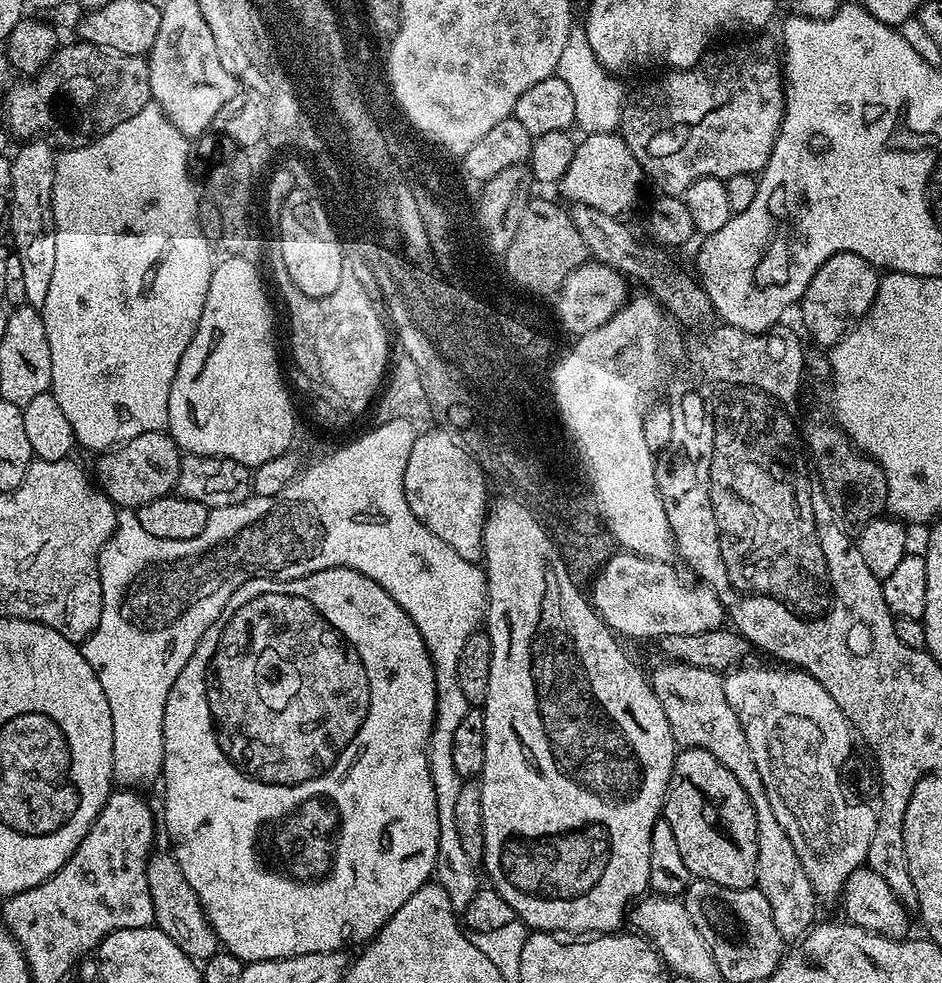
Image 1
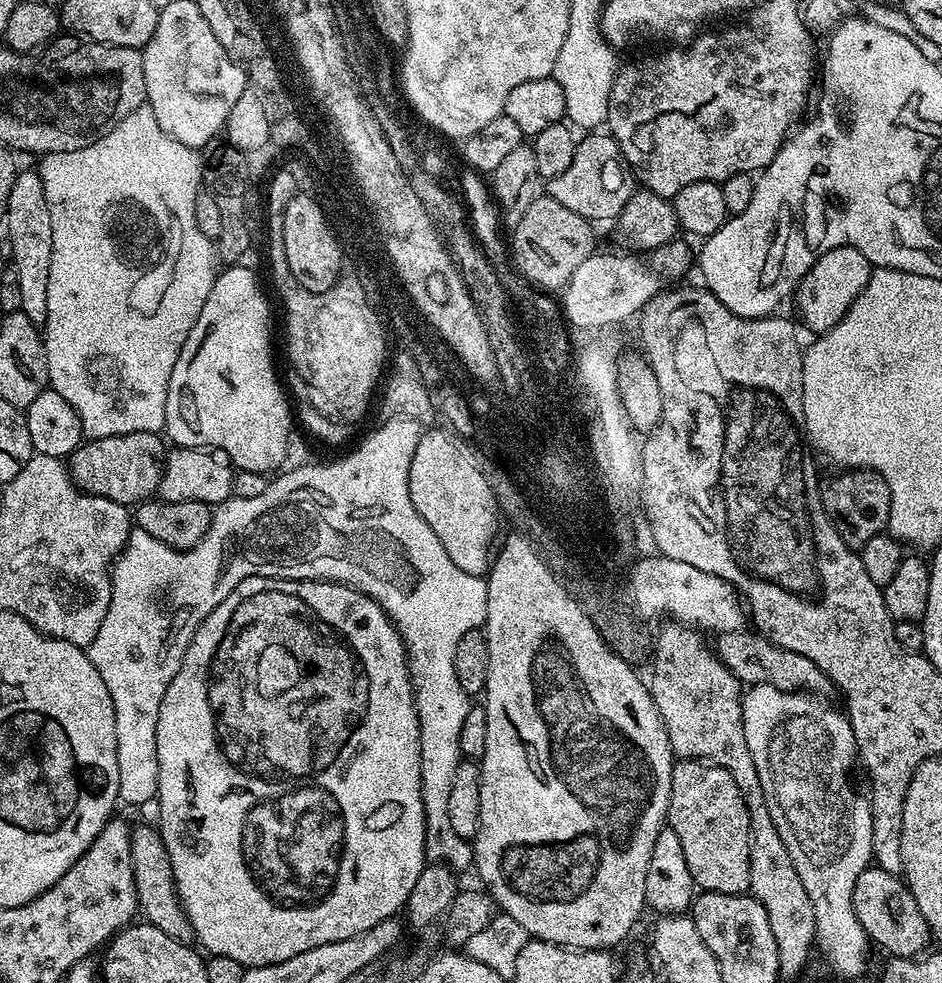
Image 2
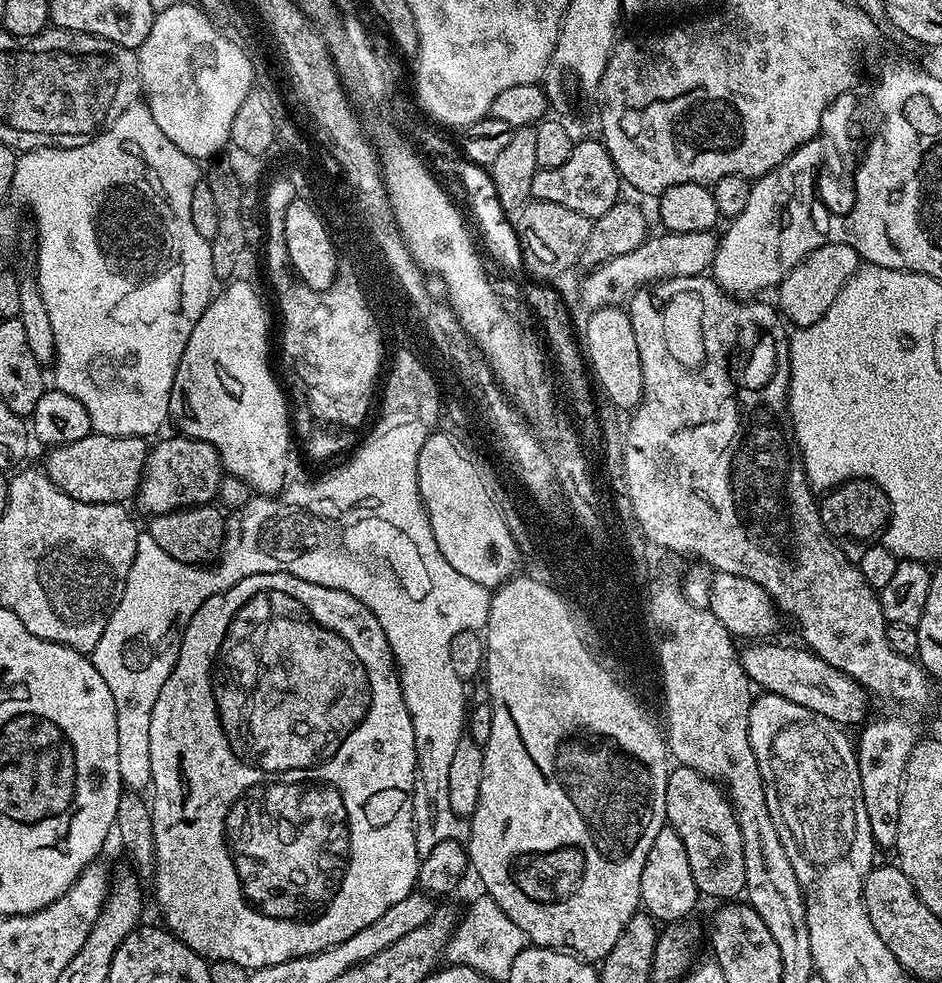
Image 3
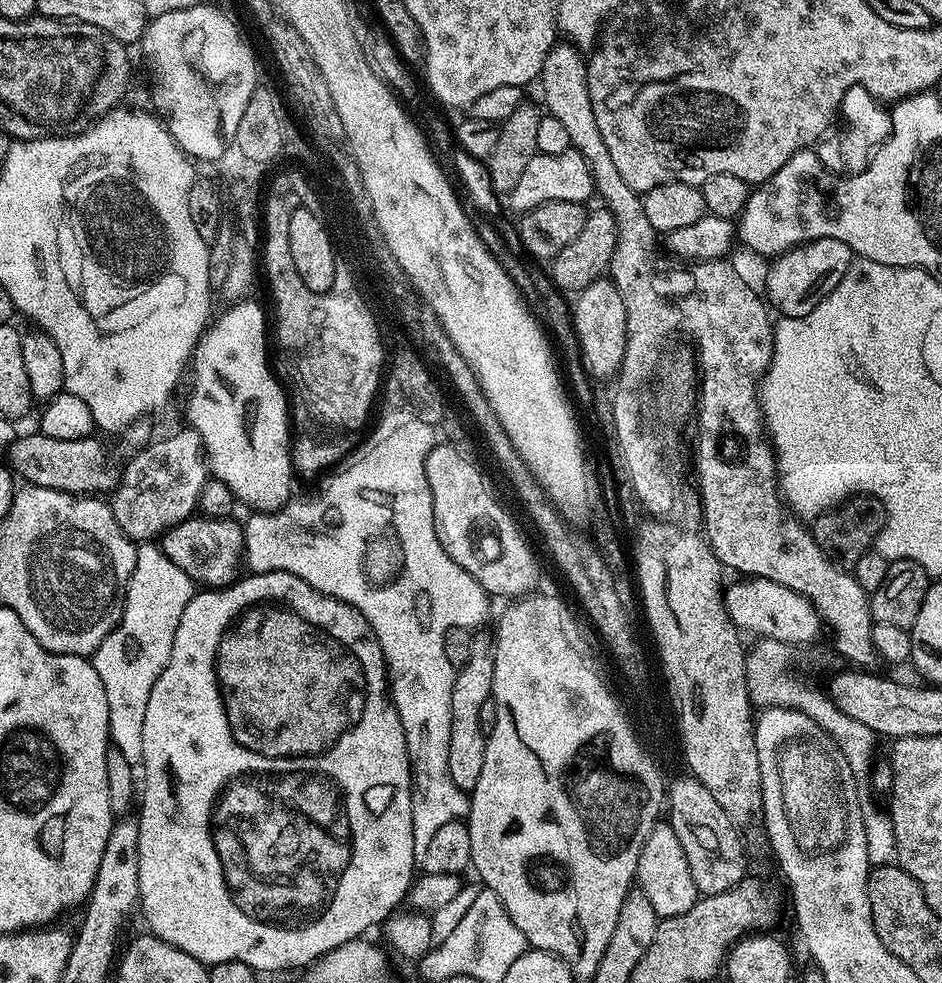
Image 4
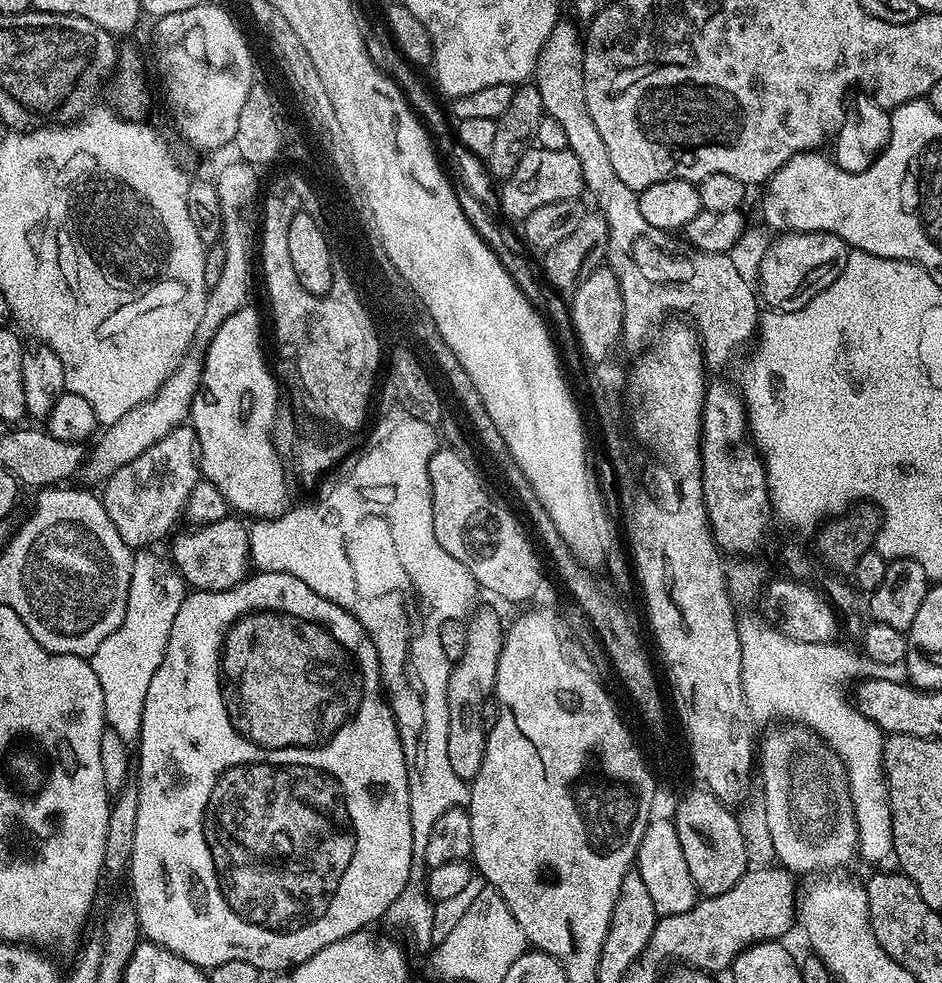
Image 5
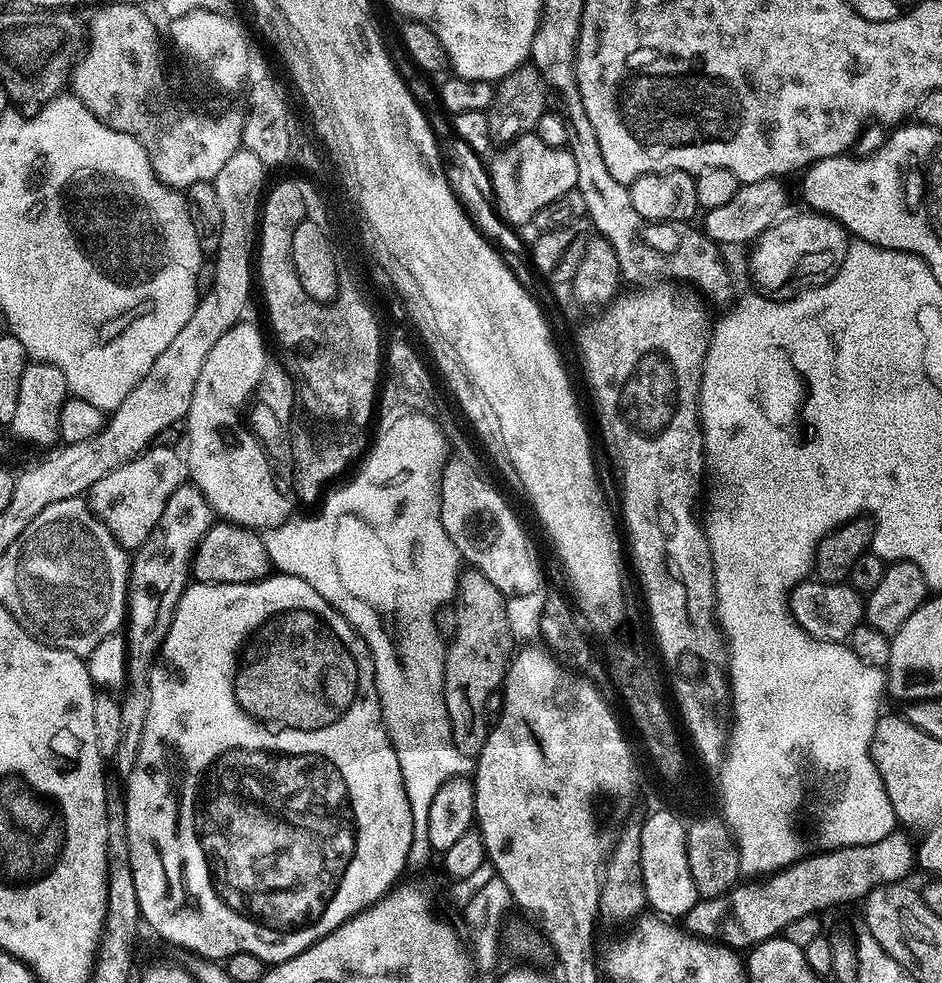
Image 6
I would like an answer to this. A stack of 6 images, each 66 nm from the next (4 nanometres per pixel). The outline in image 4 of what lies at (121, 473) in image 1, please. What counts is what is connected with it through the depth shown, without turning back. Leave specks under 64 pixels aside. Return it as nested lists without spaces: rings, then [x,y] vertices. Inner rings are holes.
[[[39,432],[23,436],[13,441],[8,451],[8,458],[15,475],[25,483],[72,495],[91,496],[103,495],[102,492],[111,493],[118,485],[121,467],[97,439],[99,437],[58,439]]]

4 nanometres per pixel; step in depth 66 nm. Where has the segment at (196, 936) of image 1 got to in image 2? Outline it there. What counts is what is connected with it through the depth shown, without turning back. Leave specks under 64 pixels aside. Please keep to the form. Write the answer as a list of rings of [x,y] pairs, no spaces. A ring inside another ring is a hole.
[[[142,824],[132,828],[131,864],[134,866],[137,905],[141,913],[144,912],[145,921],[180,943],[191,943],[194,938],[192,927],[184,914],[184,908],[181,906],[179,898],[177,898],[170,858],[159,831],[153,825],[150,827]]]

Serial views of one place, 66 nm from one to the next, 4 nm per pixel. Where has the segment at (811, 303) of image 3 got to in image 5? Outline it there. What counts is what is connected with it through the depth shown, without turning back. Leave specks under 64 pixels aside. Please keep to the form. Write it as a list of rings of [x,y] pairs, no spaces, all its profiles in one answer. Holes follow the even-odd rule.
[[[790,232],[781,237],[764,249],[758,296],[765,305],[769,304],[769,309],[777,312],[802,310],[842,274],[850,248],[835,232]]]

